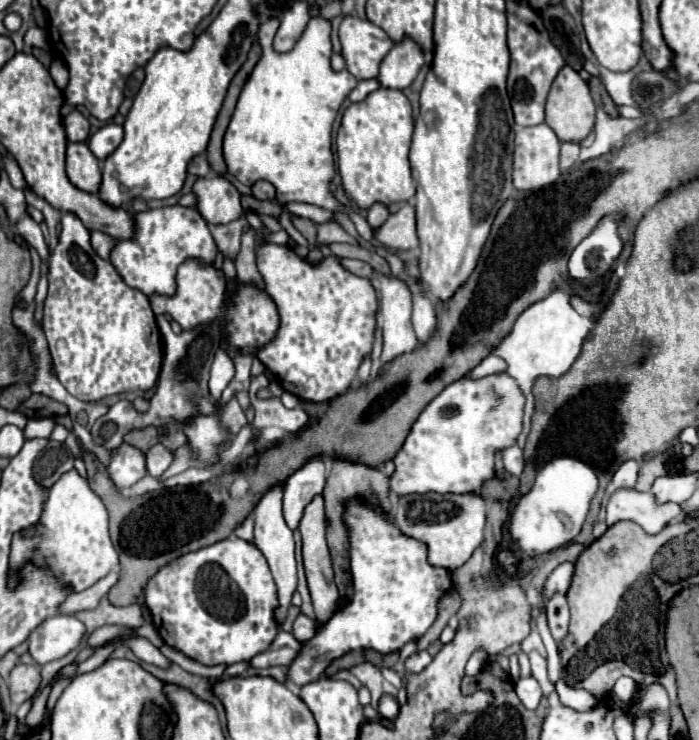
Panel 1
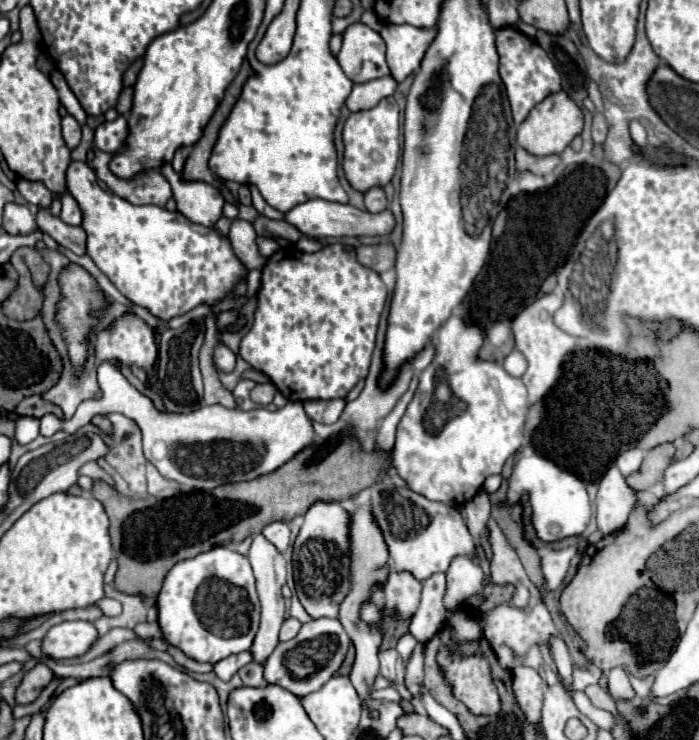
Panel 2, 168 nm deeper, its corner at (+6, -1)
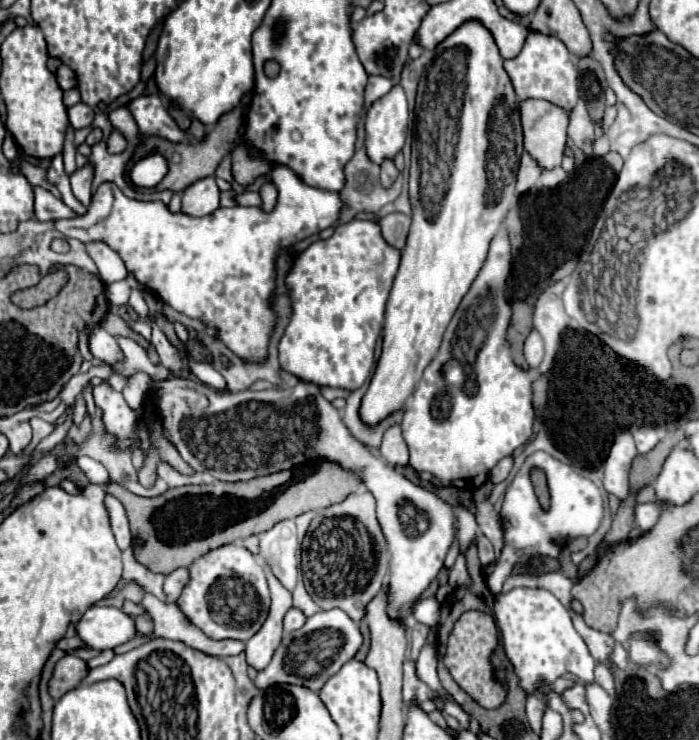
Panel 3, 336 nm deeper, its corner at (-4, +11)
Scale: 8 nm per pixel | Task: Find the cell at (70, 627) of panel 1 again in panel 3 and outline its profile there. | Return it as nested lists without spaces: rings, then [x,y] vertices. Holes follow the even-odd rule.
[[[92,606],[76,622],[76,632],[86,646],[106,650],[134,638],[136,628],[132,618],[122,610],[108,606]]]

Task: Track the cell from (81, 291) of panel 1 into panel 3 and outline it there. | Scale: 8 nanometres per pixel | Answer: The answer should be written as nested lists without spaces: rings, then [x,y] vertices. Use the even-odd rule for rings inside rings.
[[[84,166],[80,170],[76,170],[72,176],[70,176],[70,182],[72,182],[72,192],[74,196],[88,208],[90,206],[90,198],[92,198],[92,168],[90,166]]]

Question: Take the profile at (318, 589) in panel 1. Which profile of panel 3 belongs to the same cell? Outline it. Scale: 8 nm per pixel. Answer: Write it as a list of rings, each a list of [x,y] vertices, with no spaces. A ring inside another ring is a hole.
[[[370,492],[350,494],[344,502],[316,512],[302,542],[302,572],[308,594],[322,610],[340,608],[352,620],[360,620],[364,616],[364,606],[380,592],[388,574],[386,540],[376,520],[376,502]]]

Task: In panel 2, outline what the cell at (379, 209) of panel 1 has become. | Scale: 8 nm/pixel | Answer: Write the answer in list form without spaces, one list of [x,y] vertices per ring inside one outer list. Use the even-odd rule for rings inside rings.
[[[374,186],[370,188],[366,194],[364,194],[364,204],[366,204],[366,210],[368,212],[382,212],[388,208],[388,202],[386,202],[386,194],[380,186]]]

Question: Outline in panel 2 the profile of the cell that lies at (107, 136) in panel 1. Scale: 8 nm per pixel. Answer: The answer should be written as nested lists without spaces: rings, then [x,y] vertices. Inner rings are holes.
[[[118,116],[112,122],[104,122],[96,128],[94,144],[104,152],[120,152],[126,148],[128,138],[128,118]]]

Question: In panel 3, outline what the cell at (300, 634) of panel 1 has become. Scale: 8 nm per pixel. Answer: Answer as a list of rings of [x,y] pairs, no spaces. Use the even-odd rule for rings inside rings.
[[[290,608],[286,618],[284,618],[284,630],[286,632],[298,630],[298,628],[304,626],[304,622],[306,622],[306,614],[302,610],[298,610],[298,608]]]

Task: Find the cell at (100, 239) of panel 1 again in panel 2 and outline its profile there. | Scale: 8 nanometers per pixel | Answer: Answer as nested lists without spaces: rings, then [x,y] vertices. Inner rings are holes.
[[[38,210],[36,224],[40,230],[50,234],[60,246],[72,250],[78,256],[86,254],[86,232],[82,230],[82,226],[64,224],[58,216],[52,216],[50,210]]]

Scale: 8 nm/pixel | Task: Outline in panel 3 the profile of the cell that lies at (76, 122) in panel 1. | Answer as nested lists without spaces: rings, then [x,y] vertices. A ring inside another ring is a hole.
[[[78,102],[78,104],[74,104],[72,108],[68,108],[68,118],[70,118],[70,124],[72,124],[74,130],[86,128],[86,126],[90,126],[92,120],[94,120],[94,110],[92,110],[90,106]]]

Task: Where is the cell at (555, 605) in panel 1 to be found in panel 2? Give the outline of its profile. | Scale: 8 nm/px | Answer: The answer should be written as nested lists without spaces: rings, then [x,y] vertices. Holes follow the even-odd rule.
[[[552,636],[550,652],[552,652],[552,658],[554,658],[556,666],[558,666],[560,682],[570,686],[570,680],[572,680],[572,658],[570,658],[568,648],[566,648],[566,644],[564,644],[564,640],[560,636]]]

